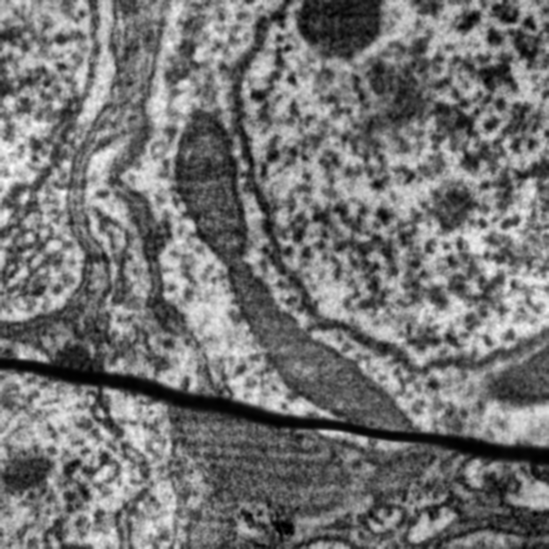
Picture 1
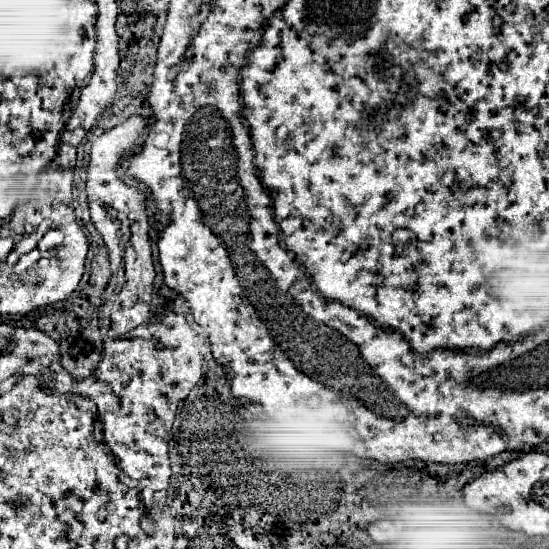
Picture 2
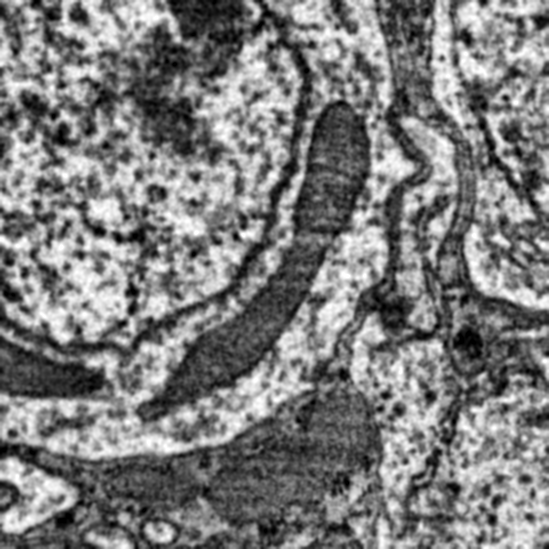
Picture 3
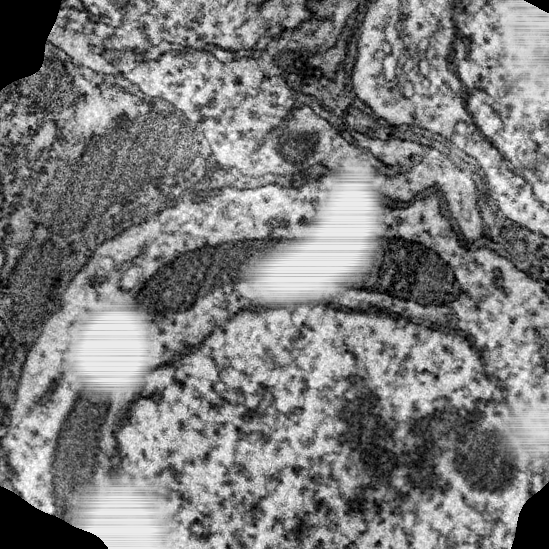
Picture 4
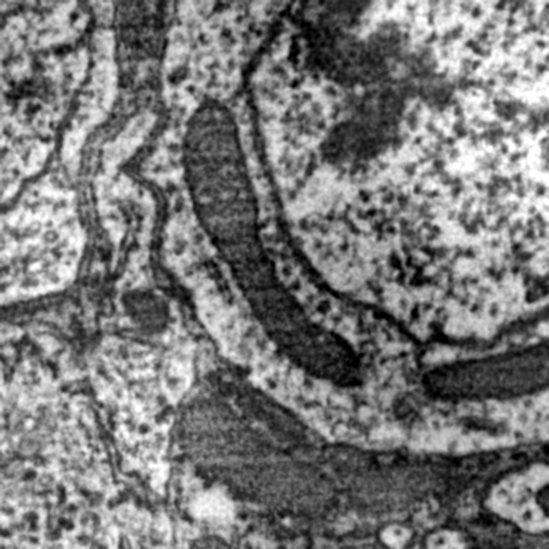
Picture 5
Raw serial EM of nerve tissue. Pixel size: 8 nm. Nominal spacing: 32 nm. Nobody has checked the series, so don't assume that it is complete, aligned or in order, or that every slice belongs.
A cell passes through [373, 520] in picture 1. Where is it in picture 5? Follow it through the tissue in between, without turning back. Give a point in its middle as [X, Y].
[398, 537]

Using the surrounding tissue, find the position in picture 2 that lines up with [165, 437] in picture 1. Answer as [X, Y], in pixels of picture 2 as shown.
[161, 463]

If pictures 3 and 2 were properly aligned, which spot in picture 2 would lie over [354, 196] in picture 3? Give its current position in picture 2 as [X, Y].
[194, 196]

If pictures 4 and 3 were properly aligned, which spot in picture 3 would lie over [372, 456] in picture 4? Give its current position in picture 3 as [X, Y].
[155, 106]

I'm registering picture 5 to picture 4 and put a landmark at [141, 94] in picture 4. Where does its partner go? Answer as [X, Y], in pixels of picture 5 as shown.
[174, 475]

